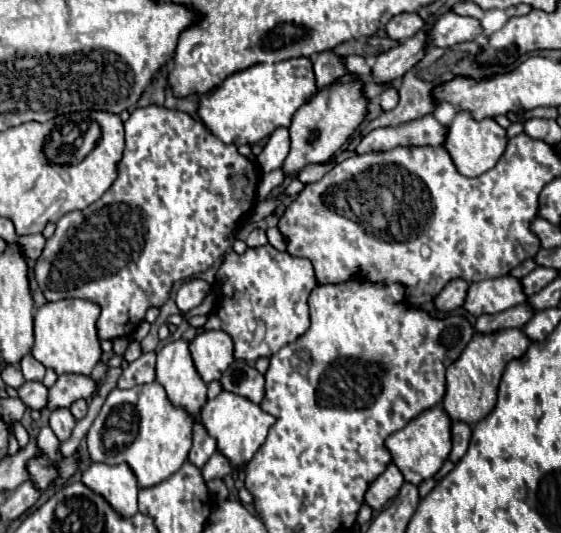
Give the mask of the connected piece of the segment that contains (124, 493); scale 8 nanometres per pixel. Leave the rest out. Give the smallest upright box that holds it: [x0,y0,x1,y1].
[81,462,137,516]

